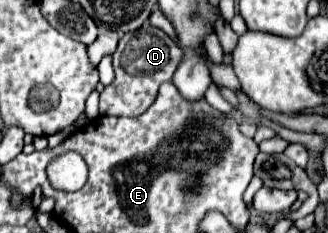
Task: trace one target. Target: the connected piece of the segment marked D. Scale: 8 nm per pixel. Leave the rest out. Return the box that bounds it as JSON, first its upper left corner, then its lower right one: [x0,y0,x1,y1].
[99,23,183,117]

